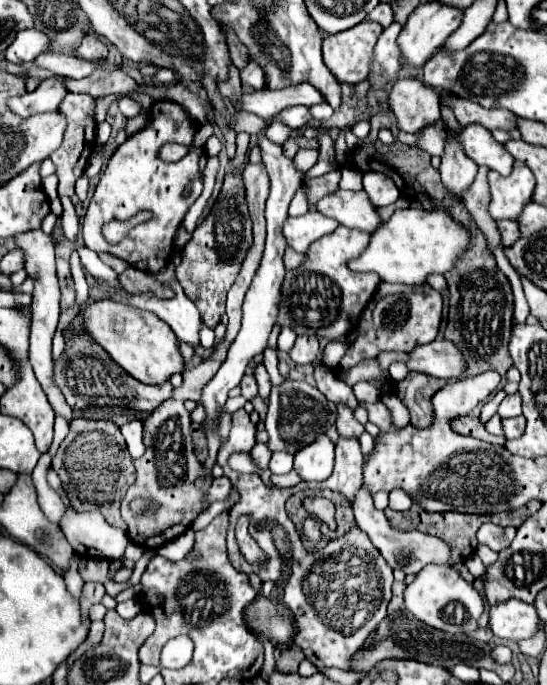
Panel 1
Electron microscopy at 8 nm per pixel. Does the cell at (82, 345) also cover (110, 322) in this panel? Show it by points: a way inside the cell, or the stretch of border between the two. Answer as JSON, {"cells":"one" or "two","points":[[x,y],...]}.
{"cells":"two","points":[[72,328],[77,332],[87,332],[87,334],[90,334],[91,338],[96,343],[99,343],[99,346],[102,346],[111,358]]}

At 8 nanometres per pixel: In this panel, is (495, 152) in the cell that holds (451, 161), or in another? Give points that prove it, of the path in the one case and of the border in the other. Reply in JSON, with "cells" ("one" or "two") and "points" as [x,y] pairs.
{"cells":"two","points":[[463,127],[463,131],[459,132],[457,140],[459,141],[459,144],[463,147],[465,154],[468,155],[470,159],[473,159],[479,166]]}

